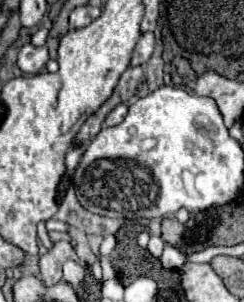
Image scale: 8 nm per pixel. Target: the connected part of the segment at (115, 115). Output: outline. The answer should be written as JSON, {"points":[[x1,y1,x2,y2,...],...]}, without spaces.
{"points":[[118,105,118,107,114,107,114,109,108,113,108,117,106,117,104,125,108,125,108,127,118,125,118,123,126,117,126,113,128,113,128,107,126,107,126,105]]}

